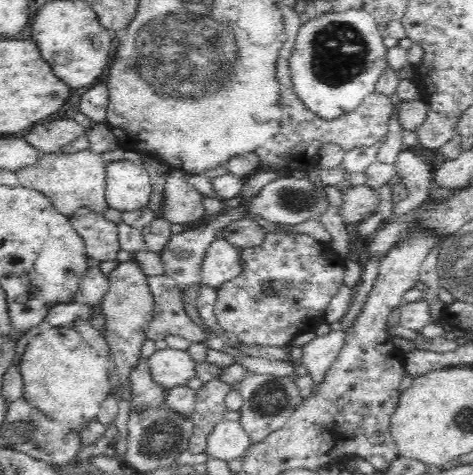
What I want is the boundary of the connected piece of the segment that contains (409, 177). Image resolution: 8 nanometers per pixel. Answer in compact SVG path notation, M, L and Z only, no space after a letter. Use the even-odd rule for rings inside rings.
M406 148L404 151L399 152L395 162L395 176L400 178L400 182L407 186L407 197L404 200L394 203L392 217L399 217L406 214L409 210L420 206L430 196L429 185L434 179L435 169L440 168L442 163L446 160L443 153L439 149L433 149L434 159L431 159L431 155L427 156L429 151L425 149L421 155L416 155L412 151L408 151Z

